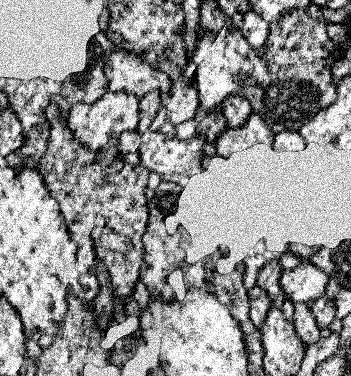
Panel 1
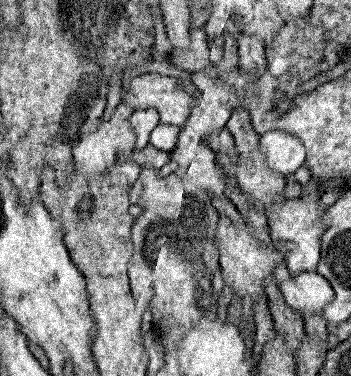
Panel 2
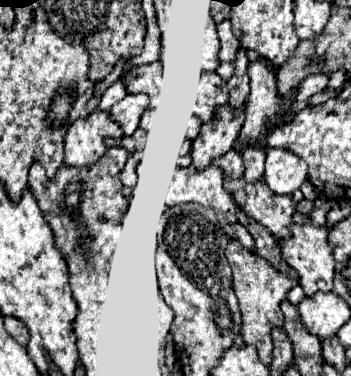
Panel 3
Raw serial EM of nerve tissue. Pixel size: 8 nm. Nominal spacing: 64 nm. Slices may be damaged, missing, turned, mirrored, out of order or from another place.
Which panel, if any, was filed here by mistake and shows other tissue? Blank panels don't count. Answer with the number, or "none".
none

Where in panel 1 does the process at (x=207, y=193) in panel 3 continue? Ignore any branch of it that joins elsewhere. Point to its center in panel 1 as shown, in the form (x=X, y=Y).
(x=166, y=156)

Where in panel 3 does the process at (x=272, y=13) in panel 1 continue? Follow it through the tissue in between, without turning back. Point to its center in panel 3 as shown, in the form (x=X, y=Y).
(x=311, y=16)

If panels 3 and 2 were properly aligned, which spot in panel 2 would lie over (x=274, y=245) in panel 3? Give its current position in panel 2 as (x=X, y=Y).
(x=264, y=228)

